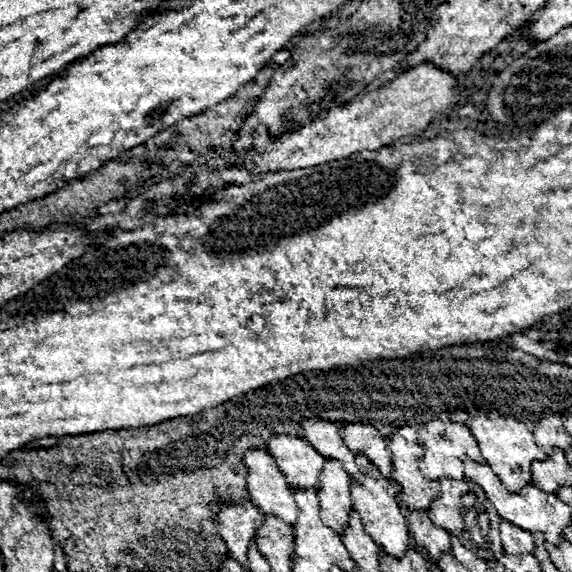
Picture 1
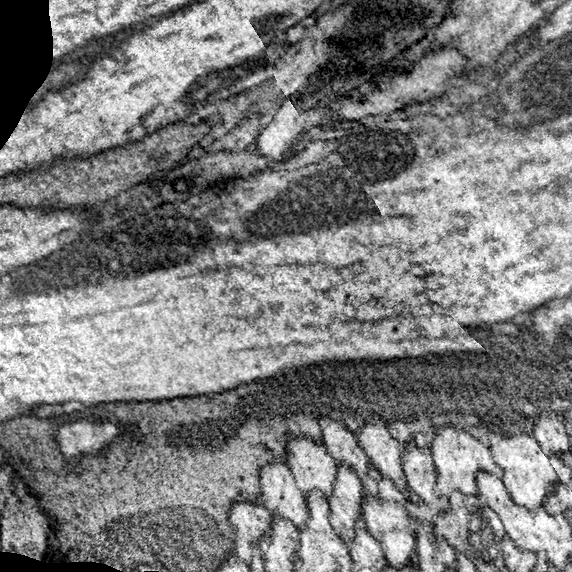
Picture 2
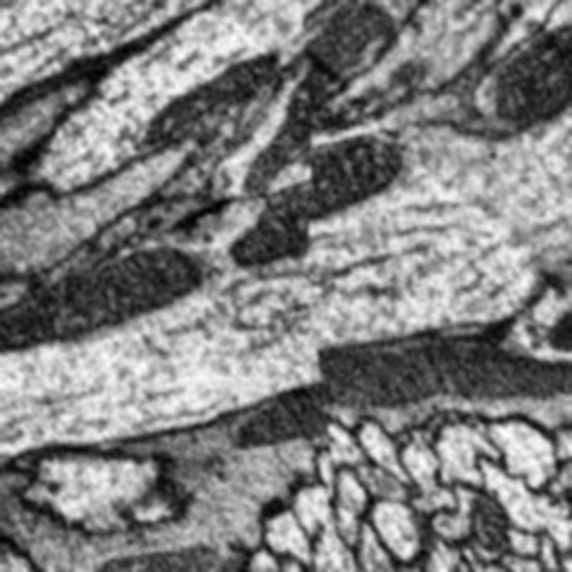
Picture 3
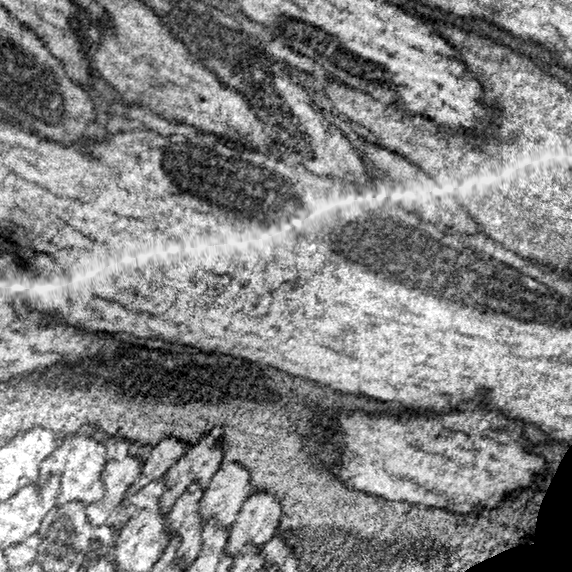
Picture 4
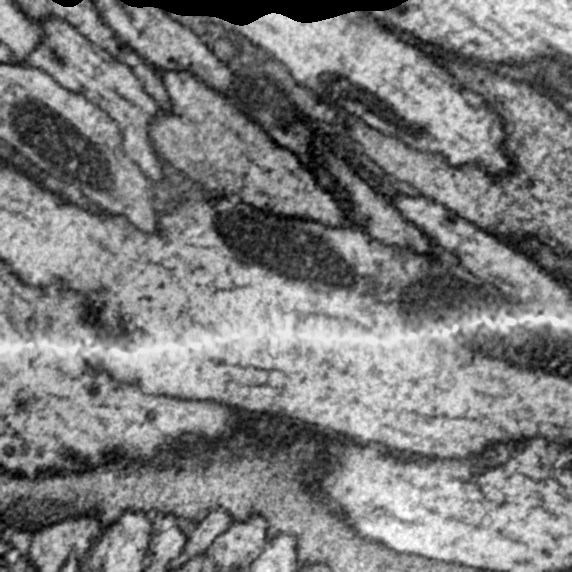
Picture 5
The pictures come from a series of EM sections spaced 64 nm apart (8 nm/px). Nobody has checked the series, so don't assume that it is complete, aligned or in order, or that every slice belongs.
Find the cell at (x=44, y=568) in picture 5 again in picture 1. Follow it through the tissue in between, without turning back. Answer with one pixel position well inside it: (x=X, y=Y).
(x=511, y=449)

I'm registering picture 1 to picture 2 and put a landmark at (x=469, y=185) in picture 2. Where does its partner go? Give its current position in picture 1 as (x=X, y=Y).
(x=457, y=206)

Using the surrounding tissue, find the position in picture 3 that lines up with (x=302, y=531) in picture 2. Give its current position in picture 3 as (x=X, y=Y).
(x=301, y=557)

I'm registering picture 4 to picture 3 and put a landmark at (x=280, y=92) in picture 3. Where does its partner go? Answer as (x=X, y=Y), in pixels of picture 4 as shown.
(x=280, y=60)

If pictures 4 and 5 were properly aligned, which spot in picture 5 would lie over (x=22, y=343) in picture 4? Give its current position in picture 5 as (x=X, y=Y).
(x=72, y=409)

